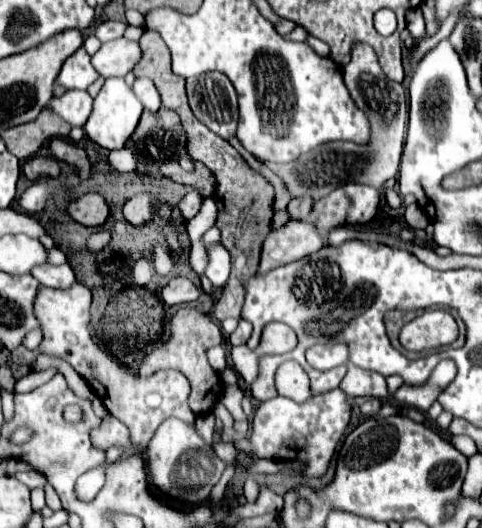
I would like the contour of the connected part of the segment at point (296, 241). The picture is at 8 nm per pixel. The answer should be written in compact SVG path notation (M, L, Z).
M287 221L279 231L267 235L261 251L259 275L281 265L303 259L323 247L321 235L307 221Z

